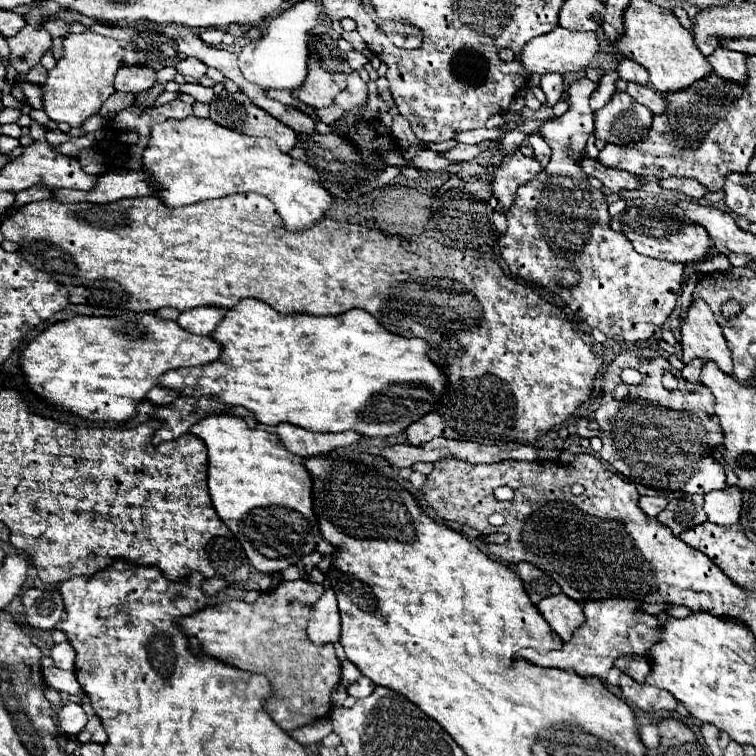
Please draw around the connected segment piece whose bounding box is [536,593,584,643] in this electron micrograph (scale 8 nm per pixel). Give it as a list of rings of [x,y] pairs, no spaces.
[[[564,593],[546,597],[536,607],[540,609],[540,613],[546,619],[546,623],[558,633],[558,637],[564,643],[568,643],[572,633],[584,623],[582,607],[576,601],[572,601],[568,595],[564,595]]]

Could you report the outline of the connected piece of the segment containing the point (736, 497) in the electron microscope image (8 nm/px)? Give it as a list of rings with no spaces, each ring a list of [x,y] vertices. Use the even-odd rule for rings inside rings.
[[[736,485],[704,495],[704,511],[708,515],[708,521],[712,523],[734,525],[740,519],[740,509],[742,509],[742,491]]]

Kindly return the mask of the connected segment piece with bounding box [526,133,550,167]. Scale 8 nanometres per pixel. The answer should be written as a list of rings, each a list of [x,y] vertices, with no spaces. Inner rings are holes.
[[[526,135],[526,141],[534,150],[534,157],[540,161],[540,165],[548,165],[550,161],[550,149],[548,149],[548,144],[544,143],[544,139],[540,135]]]

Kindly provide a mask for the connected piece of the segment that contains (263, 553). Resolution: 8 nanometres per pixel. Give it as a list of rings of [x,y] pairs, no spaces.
[[[210,415],[190,429],[192,435],[200,437],[208,447],[208,489],[212,505],[220,519],[242,543],[250,565],[260,573],[284,571],[296,565],[306,553],[316,551],[322,539],[318,519],[312,503],[312,477],[304,465],[304,457],[290,453],[274,433],[264,429],[250,429],[242,417],[236,415]]]

